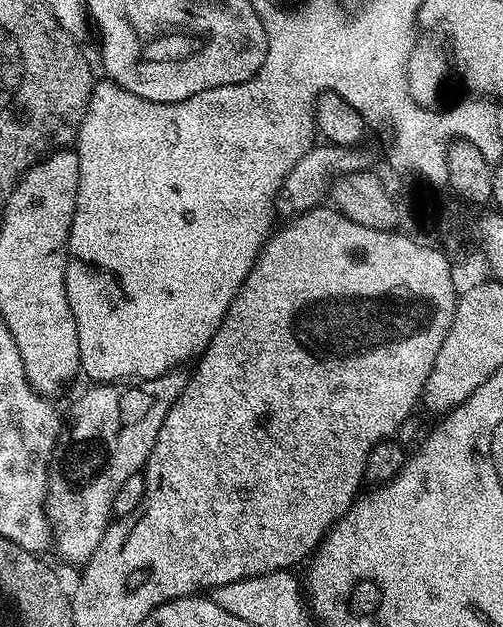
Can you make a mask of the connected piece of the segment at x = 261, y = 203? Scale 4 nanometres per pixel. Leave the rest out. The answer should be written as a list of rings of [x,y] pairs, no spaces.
[[[249,79],[246,83],[233,83],[223,87],[213,87],[204,93],[196,93],[196,97],[188,97],[179,103],[157,103],[148,101],[144,97],[136,97],[136,93],[128,93],[120,85],[109,81],[98,81],[94,84],[94,91],[90,94],[90,104],[82,118],[82,124],[78,130],[76,140],[76,150],[80,161],[80,185],[78,186],[78,196],[76,197],[76,213],[72,217],[70,226],[70,242],[68,244],[68,258],[66,260],[66,296],[68,305],[72,309],[72,317],[76,317],[76,333],[80,341],[80,361],[82,362],[80,371],[87,375],[90,381],[97,381],[99,384],[112,383],[115,381],[134,381],[144,379],[155,379],[157,375],[162,375],[165,371],[177,368],[186,358],[190,351],[201,352],[210,338],[216,333],[216,329],[221,325],[222,319],[226,316],[226,311],[230,307],[230,302],[236,297],[236,293],[242,287],[242,282],[248,277],[248,273],[258,260],[258,254],[272,234],[270,218],[271,196],[274,195],[275,187],[278,187],[279,176],[288,177],[289,171],[298,162],[300,157],[304,157],[311,147],[315,146],[316,128],[315,119],[311,115],[306,115],[306,111],[290,111],[294,103],[286,103],[286,99],[270,99],[270,83],[266,79]]]

